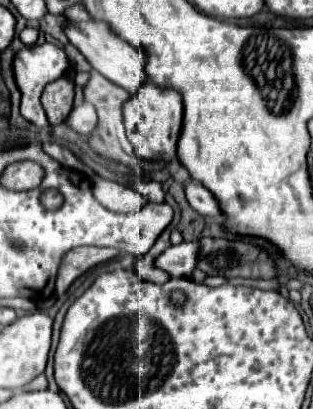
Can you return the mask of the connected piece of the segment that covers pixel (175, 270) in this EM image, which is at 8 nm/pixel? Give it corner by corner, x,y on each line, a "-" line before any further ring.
183,241
181,245
167,247
153,265
169,273
169,277
189,277
197,265
197,245

